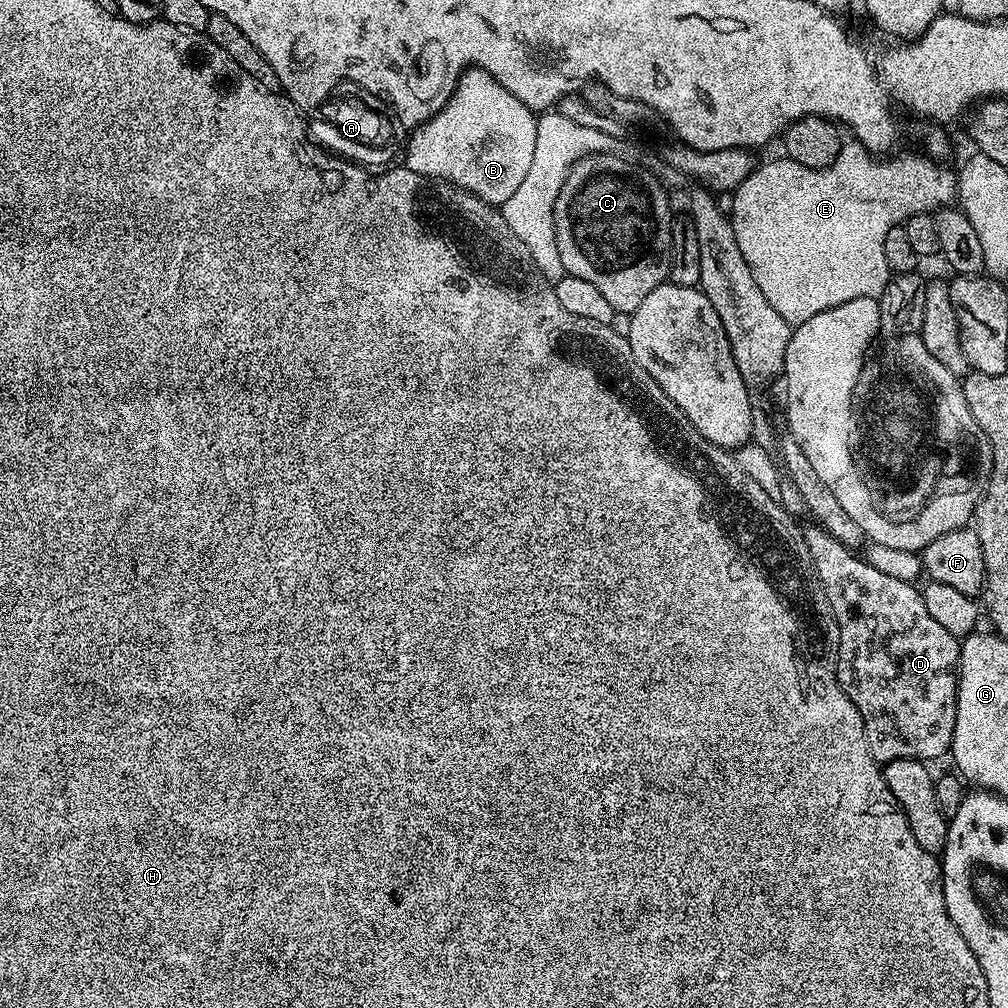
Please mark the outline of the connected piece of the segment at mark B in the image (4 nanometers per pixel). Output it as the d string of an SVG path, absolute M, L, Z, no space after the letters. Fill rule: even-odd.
M469 67L446 106L409 137L404 166L412 173L449 183L498 208L518 190L534 158L537 115L489 72Z

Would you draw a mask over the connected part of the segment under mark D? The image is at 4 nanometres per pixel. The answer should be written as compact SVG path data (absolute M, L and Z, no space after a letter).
M819 526L811 527L804 528L804 541L810 550L812 572L814 573L814 579L822 582L822 590L826 590L826 598L834 610L834 618L838 622L838 630L840 631L840 641L838 642L838 650L836 651L836 682L842 686L842 690L845 696L850 698L850 702L854 702L854 706L862 718L864 737L866 738L866 746L870 750L870 754L876 760L877 764L881 766L895 760L933 762L932 760L938 759L939 756L947 757L952 747L952 739L954 738L956 682L960 671L961 641L954 634L950 634L950 630L943 628L926 611L923 591L915 583L907 584L906 582L902 582L902 578L890 578L890 574L882 574L882 570L870 566L863 555L857 554L853 549L848 548L847 545L836 540L824 528Z

